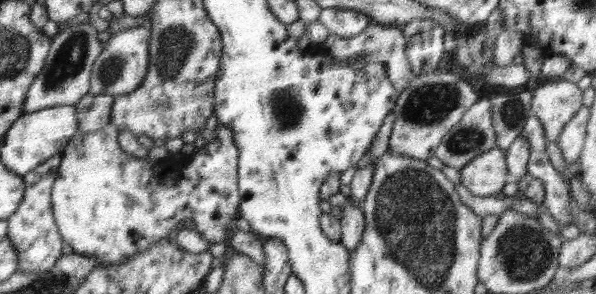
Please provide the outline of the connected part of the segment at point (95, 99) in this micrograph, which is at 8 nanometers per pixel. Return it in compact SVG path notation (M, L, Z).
M87 94L75 105L78 131L94 132L110 123L111 108L115 97L105 94Z

